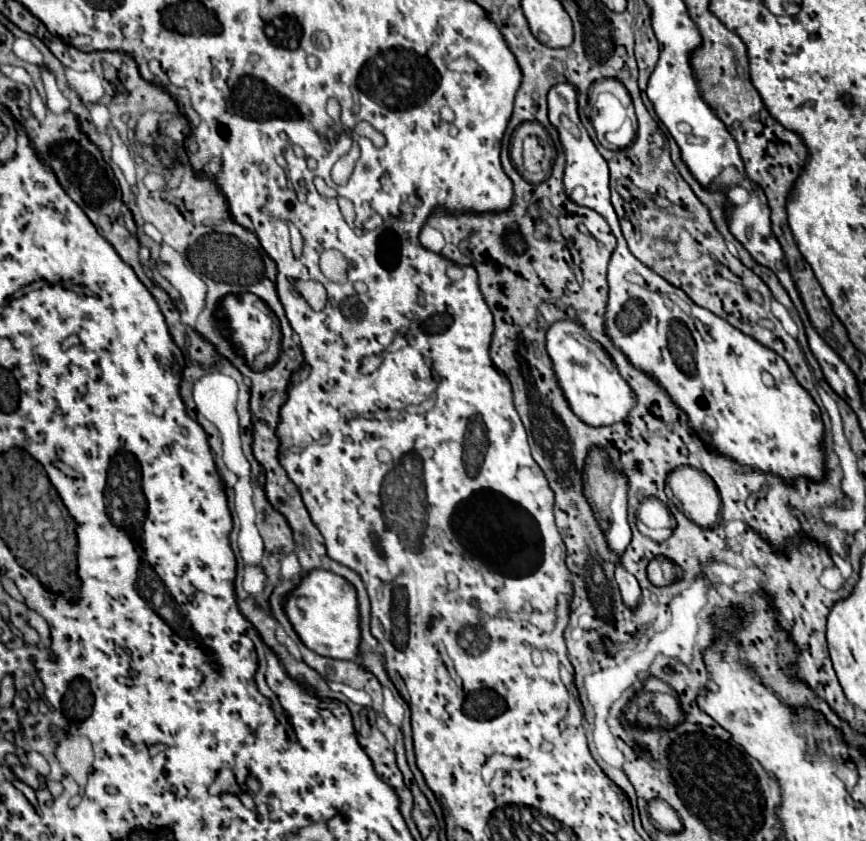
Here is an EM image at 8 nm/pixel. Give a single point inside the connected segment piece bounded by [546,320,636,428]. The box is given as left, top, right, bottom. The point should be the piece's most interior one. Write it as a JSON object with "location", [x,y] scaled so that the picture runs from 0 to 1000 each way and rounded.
{"location":[691,471]}

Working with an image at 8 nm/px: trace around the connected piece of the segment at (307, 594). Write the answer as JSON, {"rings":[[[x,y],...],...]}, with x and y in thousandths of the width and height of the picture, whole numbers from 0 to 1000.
{"rings":[[[358,678],[349,685],[346,694],[328,709],[328,728],[351,763],[353,771],[360,775],[390,782],[390,785],[411,785],[413,782],[413,766],[416,766],[416,747],[413,747],[413,718],[411,718],[411,702],[402,690],[388,685],[379,678]]]}

